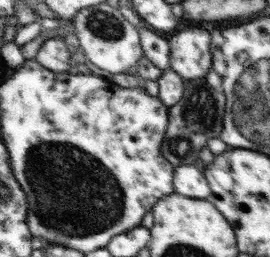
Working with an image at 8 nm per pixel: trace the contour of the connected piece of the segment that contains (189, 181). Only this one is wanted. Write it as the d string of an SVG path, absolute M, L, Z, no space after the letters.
M194 162L177 165L175 169L175 189L176 192L183 193L184 196L202 199L210 198L213 193L206 173L202 172L200 168L196 168Z

